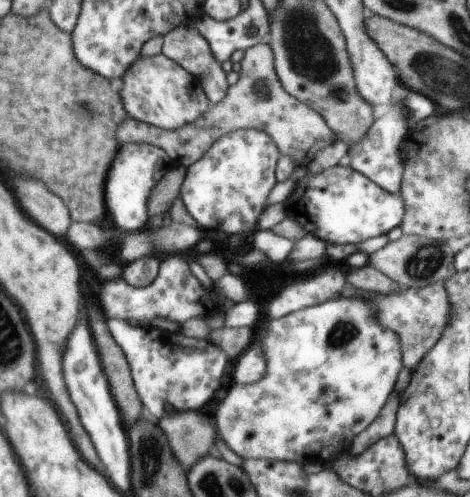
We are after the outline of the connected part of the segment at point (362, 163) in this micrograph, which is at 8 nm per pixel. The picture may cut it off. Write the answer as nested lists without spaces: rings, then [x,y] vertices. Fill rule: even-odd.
[[[392,101],[395,105],[381,118],[374,120],[365,134],[348,146],[346,154],[349,156],[349,164],[353,170],[366,175],[371,182],[382,187],[388,194],[400,194],[400,180],[402,177],[402,158],[398,153],[406,128],[406,109],[400,101]]]

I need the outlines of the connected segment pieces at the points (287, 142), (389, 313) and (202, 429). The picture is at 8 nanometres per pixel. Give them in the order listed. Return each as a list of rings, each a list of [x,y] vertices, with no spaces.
[[[267,42],[257,43],[242,52],[237,82],[229,86],[219,102],[212,105],[208,103],[207,106],[205,112],[202,112],[195,120],[173,130],[160,129],[149,123],[144,123],[127,116],[119,124],[119,130],[115,130],[115,138],[119,138],[119,144],[147,143],[156,146],[167,154],[172,166],[178,165],[185,167],[193,165],[195,161],[198,161],[202,157],[202,154],[207,152],[211,144],[219,137],[231,133],[235,129],[257,129],[266,132],[268,137],[275,143],[279,155],[292,156],[297,164],[300,165],[311,161],[317,150],[321,150],[335,141],[334,131],[327,126],[327,122],[323,120],[322,115],[311,107],[307,107],[306,103],[299,102],[279,82],[277,69],[274,66],[273,49]]]
[[[441,282],[420,289],[400,288],[400,292],[391,292],[388,296],[355,289],[345,283],[340,295],[359,295],[372,304],[380,325],[398,336],[403,366],[409,370],[417,368],[422,356],[434,345],[438,336],[442,335],[444,326],[450,321],[449,295],[446,294],[446,288]]]
[[[171,412],[163,414],[159,424],[167,434],[167,444],[174,458],[189,468],[203,455],[215,453],[214,433],[209,417],[197,412]]]

